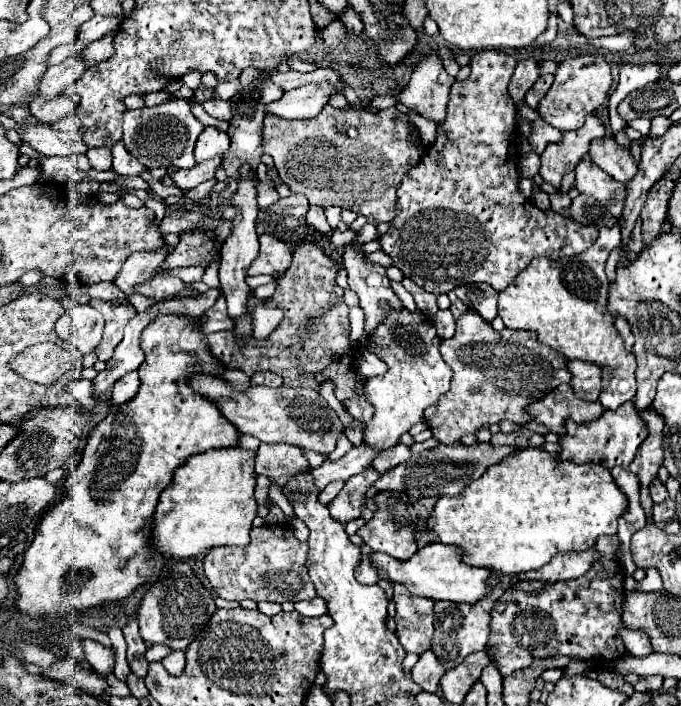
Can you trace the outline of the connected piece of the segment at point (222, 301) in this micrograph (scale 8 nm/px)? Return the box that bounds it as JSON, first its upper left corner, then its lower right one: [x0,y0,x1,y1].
[202,296,234,334]

